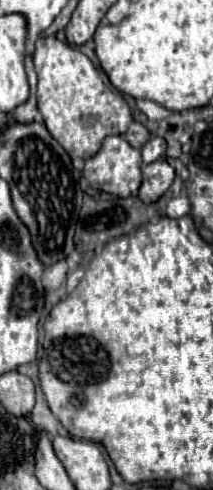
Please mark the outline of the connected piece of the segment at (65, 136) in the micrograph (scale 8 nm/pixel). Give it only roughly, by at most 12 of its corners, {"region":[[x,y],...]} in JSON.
{"region":[[52,37],[34,51],[38,111],[70,157],[126,133],[132,111]]}

